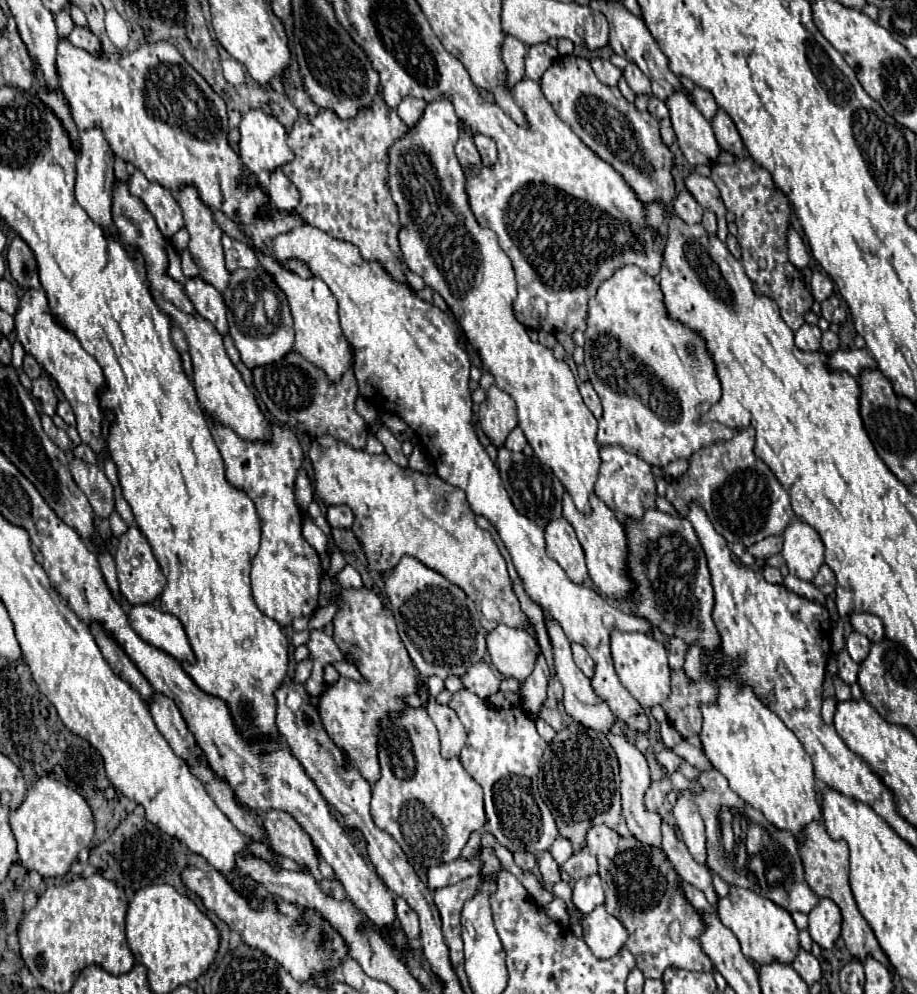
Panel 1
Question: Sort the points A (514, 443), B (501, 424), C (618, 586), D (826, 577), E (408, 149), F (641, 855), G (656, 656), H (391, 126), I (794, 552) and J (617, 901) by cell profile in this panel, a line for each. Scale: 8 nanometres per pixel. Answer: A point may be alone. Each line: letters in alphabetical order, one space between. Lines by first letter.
A
B
C
D
E
F J
G
H
I

